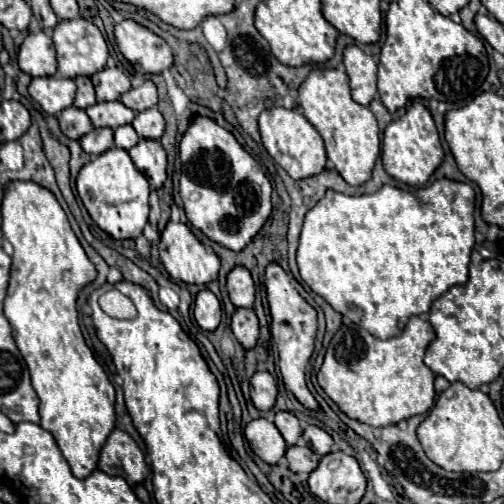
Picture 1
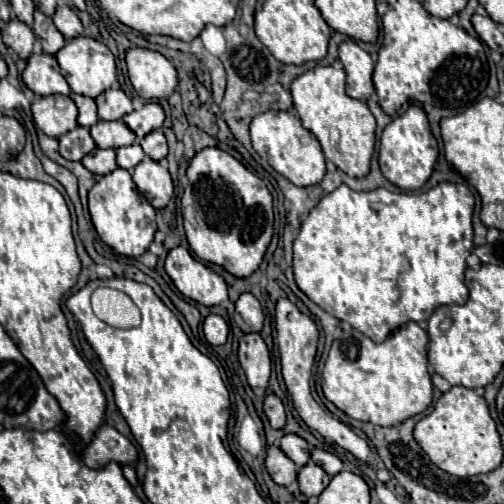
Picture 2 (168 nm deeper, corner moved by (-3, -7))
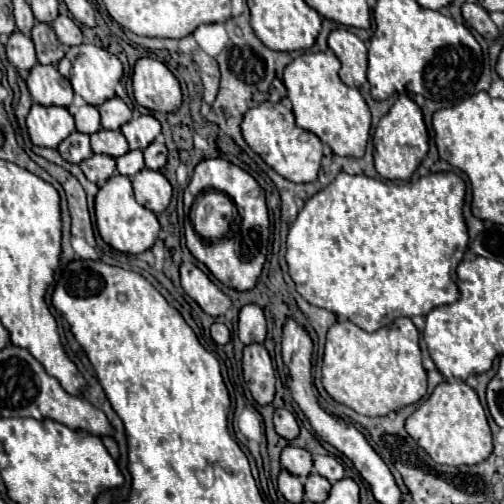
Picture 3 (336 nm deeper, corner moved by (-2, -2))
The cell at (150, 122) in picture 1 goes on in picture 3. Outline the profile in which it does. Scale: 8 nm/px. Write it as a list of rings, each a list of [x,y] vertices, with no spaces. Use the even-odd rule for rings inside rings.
[[[156,139],[154,143],[150,143],[146,149],[144,149],[144,161],[146,161],[146,167],[150,169],[162,169],[166,165],[166,145]]]

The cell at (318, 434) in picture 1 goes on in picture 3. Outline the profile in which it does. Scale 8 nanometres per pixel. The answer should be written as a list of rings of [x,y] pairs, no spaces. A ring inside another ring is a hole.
[[[316,455],[314,457],[314,469],[322,477],[326,477],[330,483],[336,483],[344,477],[344,467],[330,455]]]

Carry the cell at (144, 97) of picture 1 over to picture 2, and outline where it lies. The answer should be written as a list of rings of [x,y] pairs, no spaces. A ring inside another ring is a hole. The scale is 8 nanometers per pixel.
[[[147,102],[141,110],[135,110],[123,118],[127,128],[131,128],[133,134],[137,136],[137,140],[141,140],[145,134],[161,128],[163,120],[165,120],[163,108],[157,102]]]

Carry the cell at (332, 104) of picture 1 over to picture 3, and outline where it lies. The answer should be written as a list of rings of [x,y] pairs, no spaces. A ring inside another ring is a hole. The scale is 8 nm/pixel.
[[[304,53],[284,69],[284,85],[292,101],[298,127],[312,131],[326,143],[334,155],[362,157],[370,139],[372,115],[358,89],[346,87],[340,77],[340,61],[334,53]]]

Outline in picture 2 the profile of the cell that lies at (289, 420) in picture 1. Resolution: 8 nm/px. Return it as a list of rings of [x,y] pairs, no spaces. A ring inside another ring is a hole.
[[[287,434],[287,436],[283,436],[279,448],[281,448],[283,454],[285,454],[287,458],[291,458],[299,468],[305,466],[305,464],[311,460],[309,444],[307,444],[301,436],[297,436],[297,434]]]

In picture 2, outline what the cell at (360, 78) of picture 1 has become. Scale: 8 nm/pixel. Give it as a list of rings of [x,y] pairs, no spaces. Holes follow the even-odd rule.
[[[345,40],[339,44],[339,62],[347,74],[347,94],[365,102],[375,92],[372,80],[375,62],[370,53],[353,40]]]

